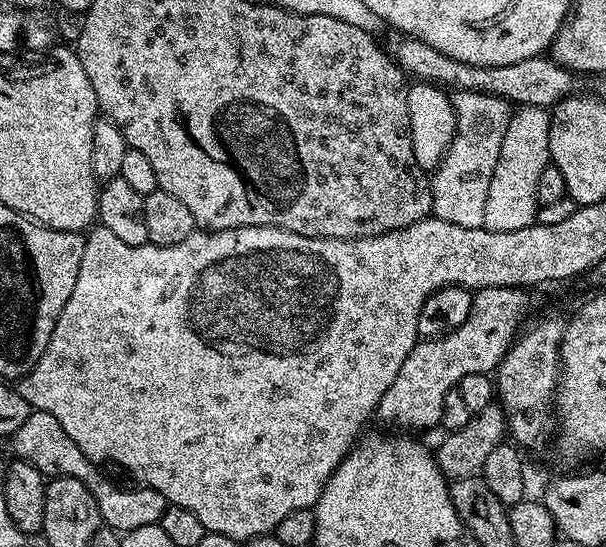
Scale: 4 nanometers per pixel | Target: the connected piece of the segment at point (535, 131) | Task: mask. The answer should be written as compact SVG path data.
M522 106L513 113L503 137L501 156L490 179L483 229L508 232L536 222L538 176L542 176L542 168L550 164L551 123L551 113L542 106Z

